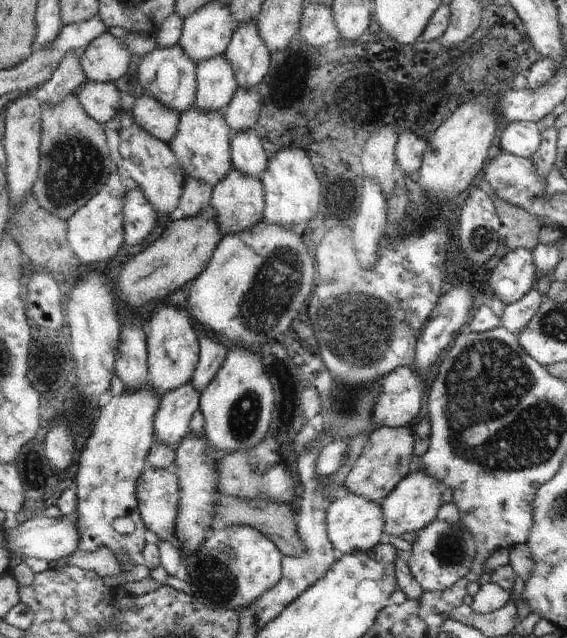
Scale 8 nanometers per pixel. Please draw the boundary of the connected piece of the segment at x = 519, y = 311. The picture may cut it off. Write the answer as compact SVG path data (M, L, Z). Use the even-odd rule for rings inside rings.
M534 287L520 301L508 304L502 317L503 326L512 333L519 334L538 313L540 306L546 301L547 295L539 293Z

